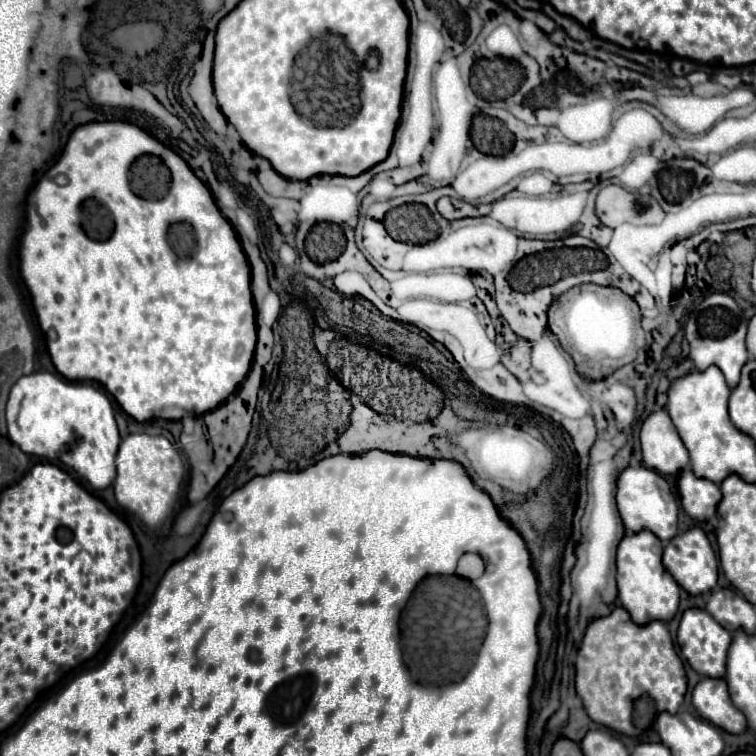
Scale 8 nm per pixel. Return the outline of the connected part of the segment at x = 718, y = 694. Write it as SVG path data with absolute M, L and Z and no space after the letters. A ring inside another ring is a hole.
M702 679L692 693L692 705L702 719L728 733L742 733L746 729L746 717L732 705L724 679Z

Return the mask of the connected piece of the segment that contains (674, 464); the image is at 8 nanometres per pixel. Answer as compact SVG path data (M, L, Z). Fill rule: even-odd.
M664 409L652 413L642 423L640 443L646 467L660 475L678 475L690 465L688 451L684 449L684 443Z

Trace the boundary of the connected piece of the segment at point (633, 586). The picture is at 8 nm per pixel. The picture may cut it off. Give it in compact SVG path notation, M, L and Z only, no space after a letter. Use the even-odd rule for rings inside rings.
M640 531L636 535L626 535L618 545L618 599L620 605L630 613L632 621L638 625L646 625L650 621L670 621L678 613L680 605L680 587L672 579L672 575L662 565L662 541L650 533Z

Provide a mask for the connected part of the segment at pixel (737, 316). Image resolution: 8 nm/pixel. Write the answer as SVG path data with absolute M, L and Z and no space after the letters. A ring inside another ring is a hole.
M712 293L706 297L698 311L692 313L690 323L686 325L686 339L690 343L690 359L694 361L698 371L708 369L710 365L720 367L720 371L726 377L726 383L730 389L734 389L740 381L740 369L748 361L748 351L746 351L746 327L748 321L738 307L738 303L726 295L726 293Z

